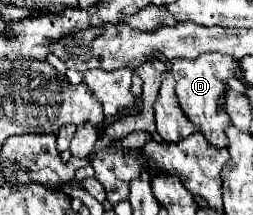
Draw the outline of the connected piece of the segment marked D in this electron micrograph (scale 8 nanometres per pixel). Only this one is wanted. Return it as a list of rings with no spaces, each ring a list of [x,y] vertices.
[[[201,54],[197,60],[173,60],[171,74],[177,82],[175,94],[181,110],[185,116],[199,126],[199,132],[205,136],[205,140],[215,146],[215,148],[227,148],[229,140],[225,136],[225,128],[231,124],[229,114],[223,108],[225,100],[225,80],[233,76],[233,64],[237,64],[235,58],[225,56],[225,54]]]

